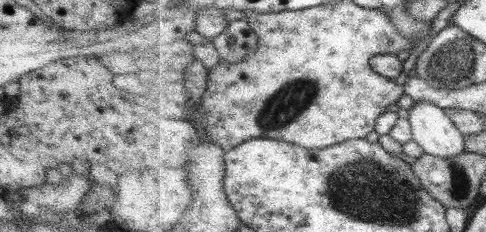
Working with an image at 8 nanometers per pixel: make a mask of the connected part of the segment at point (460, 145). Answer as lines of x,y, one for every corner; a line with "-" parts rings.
429,101
416,102
409,119
413,123
413,140
425,149
426,154
449,159
466,152
464,132
443,107

